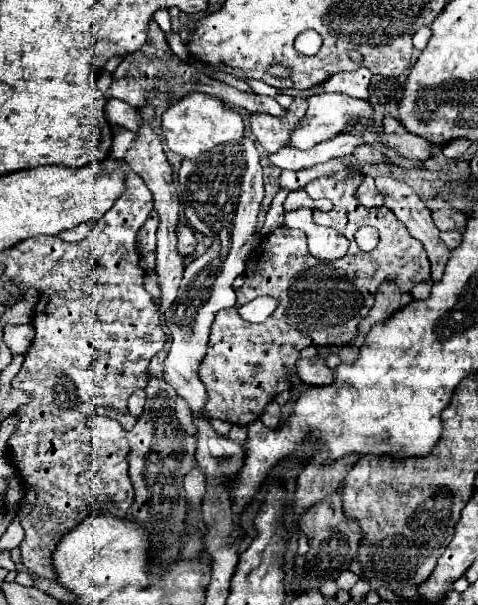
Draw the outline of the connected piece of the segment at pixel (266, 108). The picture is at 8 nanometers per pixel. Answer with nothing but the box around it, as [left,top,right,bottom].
[110,20,284,116]

